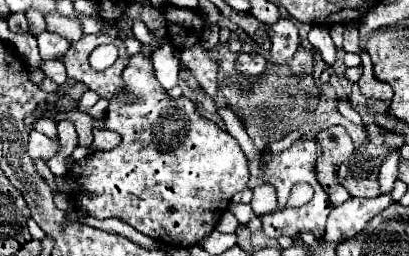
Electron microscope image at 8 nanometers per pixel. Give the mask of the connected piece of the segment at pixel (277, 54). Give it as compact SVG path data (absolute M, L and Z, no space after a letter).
M281 18L277 24L269 26L271 36L271 62L279 68L297 50L297 26L291 20Z

